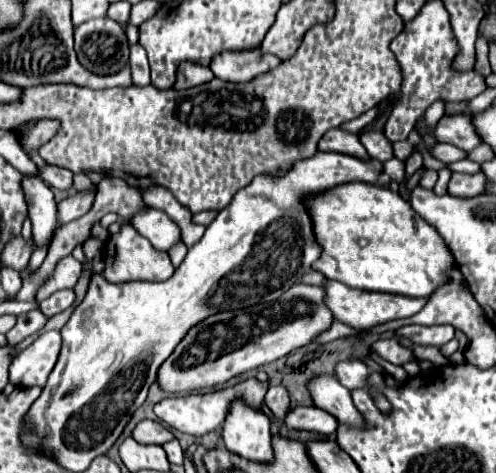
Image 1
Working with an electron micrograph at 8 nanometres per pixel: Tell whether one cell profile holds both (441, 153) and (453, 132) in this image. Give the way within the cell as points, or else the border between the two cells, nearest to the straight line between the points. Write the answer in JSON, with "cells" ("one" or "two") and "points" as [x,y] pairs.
{"cells":"two","points":[[438,143],[454,144],[457,148],[461,148],[461,150],[466,150],[468,152]]}

